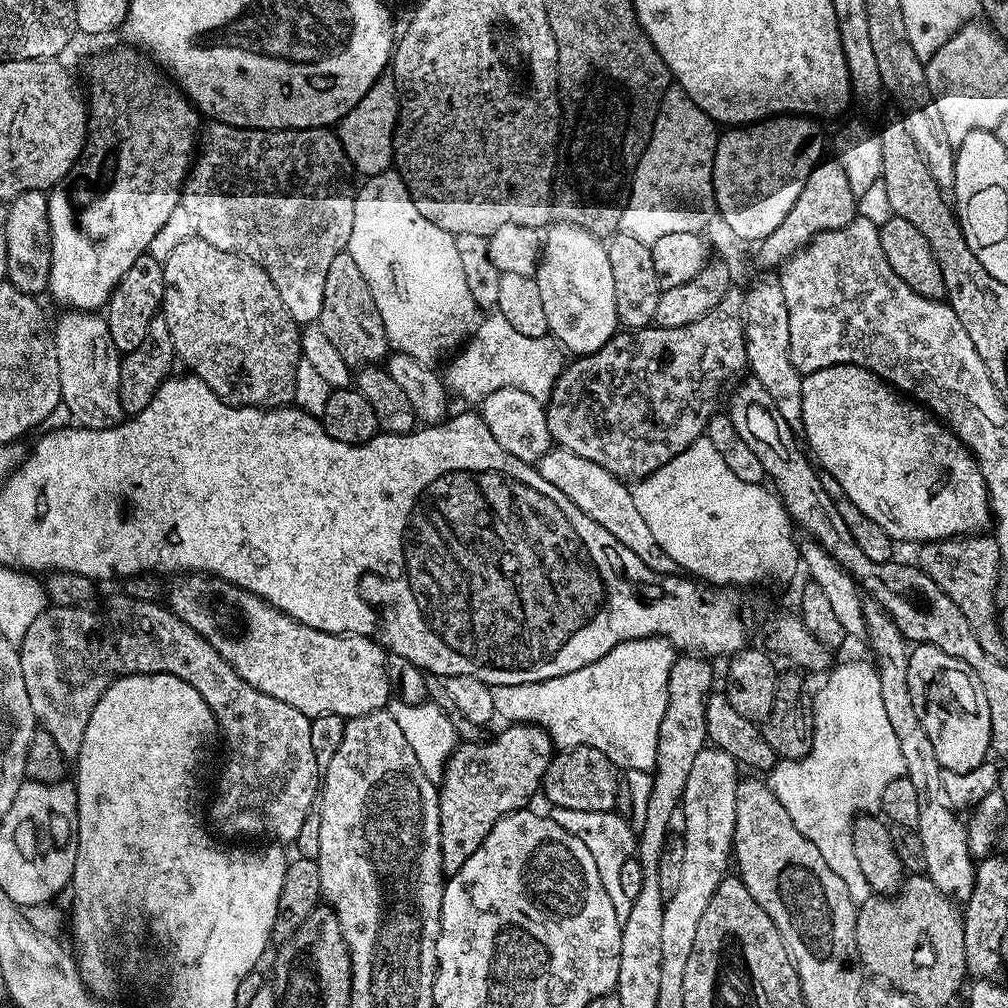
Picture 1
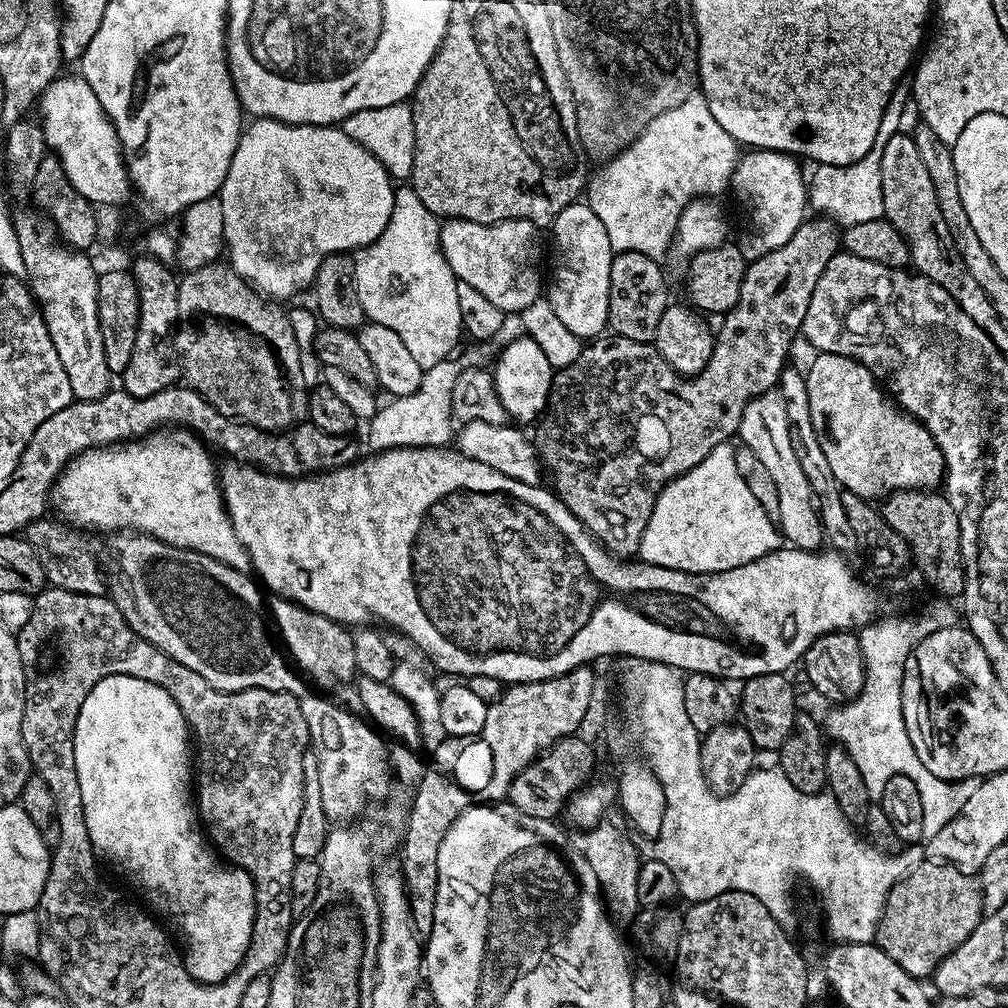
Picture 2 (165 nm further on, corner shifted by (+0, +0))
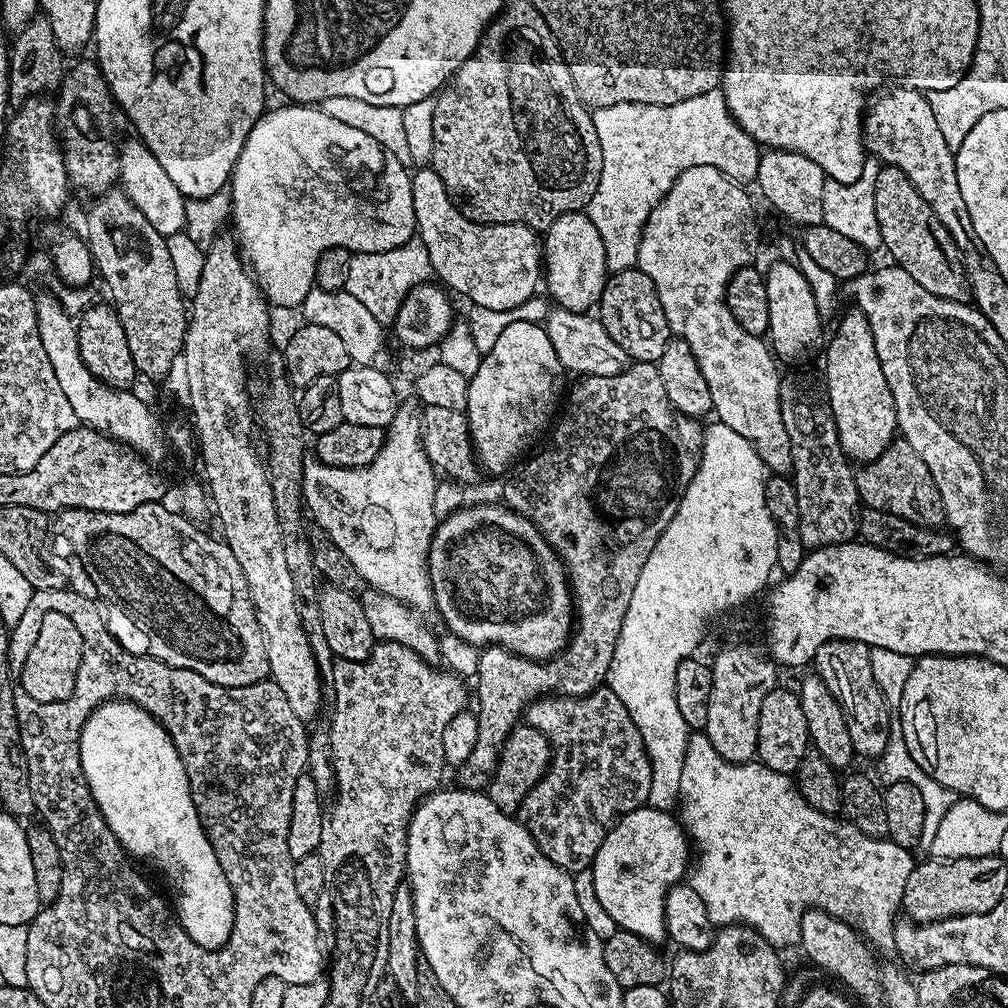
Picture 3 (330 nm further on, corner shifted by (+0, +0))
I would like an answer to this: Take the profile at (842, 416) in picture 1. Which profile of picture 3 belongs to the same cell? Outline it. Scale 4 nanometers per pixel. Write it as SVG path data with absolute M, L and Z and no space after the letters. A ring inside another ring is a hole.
M849 307L849 312L840 320L836 333L831 333L823 353L824 368L822 375L828 387L830 398L830 410L834 414L834 426L838 430L838 442L842 450L848 455L849 461L867 462L876 460L878 454L882 454L897 439L896 407L894 398L886 386L886 374L882 374L882 362L878 362L878 350L876 339L870 330L870 324L866 322L866 316L858 307Z

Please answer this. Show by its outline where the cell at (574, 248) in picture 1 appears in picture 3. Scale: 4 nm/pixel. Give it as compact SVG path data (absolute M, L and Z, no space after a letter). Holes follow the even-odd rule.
M571 212L556 218L551 226L545 229L542 252L544 284L546 288L548 286L551 294L549 297L555 305L571 312L591 311L599 303L604 289L608 277L608 263L601 235L587 213Z

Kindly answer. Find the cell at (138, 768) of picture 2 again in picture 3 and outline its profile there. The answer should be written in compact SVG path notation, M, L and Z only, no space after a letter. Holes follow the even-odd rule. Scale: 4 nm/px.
M108 698L105 704L104 701L97 703L96 707L89 712L86 722L82 726L80 731L80 765L82 766L82 774L90 786L90 794L106 822L106 826L110 826L110 830L118 838L118 842L123 846L124 851L128 853L129 857L135 858L137 861L145 860L150 867L157 868L160 871L165 886L172 891L172 896L170 895L171 907L176 913L176 919L186 930L186 934L190 934L190 938L194 938L194 942L198 942L198 946L221 948L234 930L234 894L230 890L230 882L222 870L222 862L218 862L218 854L214 854L214 846L210 846L210 838L206 834L198 810L194 806L186 766L182 766L182 758L178 754L168 731L145 708L138 706L134 701L127 698Z

